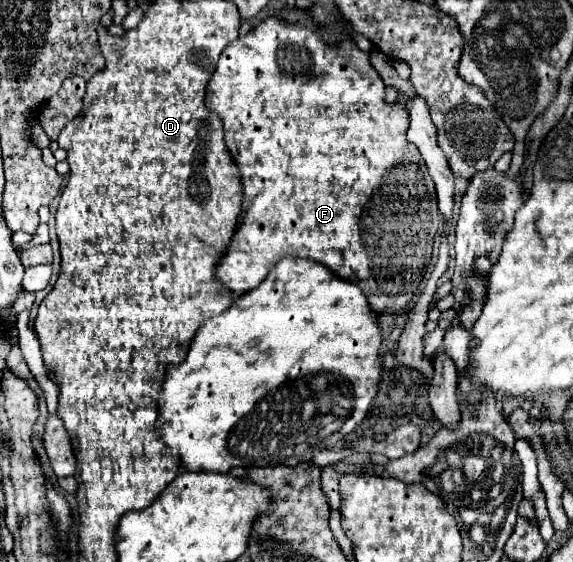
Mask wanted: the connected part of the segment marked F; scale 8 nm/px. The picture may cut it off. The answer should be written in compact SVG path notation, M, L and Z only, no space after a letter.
M266 17L260 25L256 25L248 35L238 37L236 41L228 43L224 53L220 55L220 61L216 65L216 71L212 73L212 79L206 87L206 105L214 113L220 115L224 123L226 133L226 147L240 167L242 173L242 185L244 185L244 201L242 201L242 215L240 225L234 233L232 245L228 247L228 253L222 257L220 265L216 267L216 279L222 285L228 285L234 293L238 291L250 291L258 287L264 277L268 275L270 267L278 263L286 253L292 253L296 257L310 257L340 277L346 277L348 281L358 283L358 287L368 297L370 307L382 315L384 311L400 311L408 307L418 291L418 285L424 277L426 267L432 259L432 245L434 237L440 227L440 213L438 213L438 201L436 201L436 189L434 181L424 165L424 159L416 145L408 143L406 129L408 129L408 109L404 103L388 103L384 99L384 83L376 69L370 65L370 55L360 51L352 39L342 39L336 45L328 45L322 39L320 29L312 29L298 23L288 23L280 17Z

